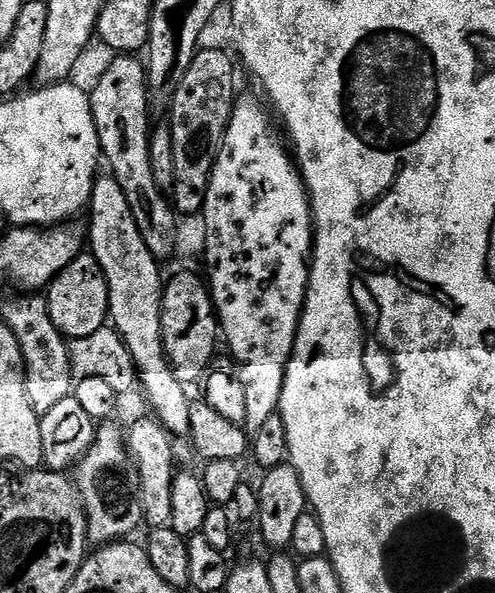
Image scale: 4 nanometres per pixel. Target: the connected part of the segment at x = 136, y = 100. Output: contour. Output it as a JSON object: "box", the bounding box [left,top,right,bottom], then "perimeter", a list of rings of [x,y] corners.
{"box":[90,53,177,261],"perimeter":[[[124,53],[116,57],[102,77],[98,87],[90,98],[92,112],[100,138],[100,150],[107,170],[122,187],[126,201],[130,205],[130,213],[134,217],[134,225],[138,225],[138,233],[142,233],[142,241],[146,241],[146,249],[157,261],[165,261],[176,251],[176,219],[177,212],[170,202],[169,196],[158,189],[154,181],[154,169],[150,165],[150,126],[148,127],[148,99],[150,88],[146,82],[146,67],[139,58]]]}

